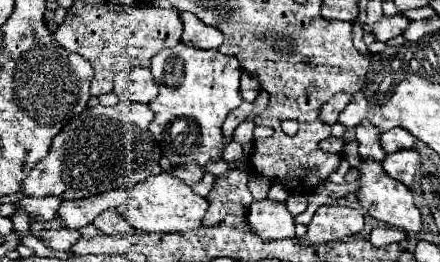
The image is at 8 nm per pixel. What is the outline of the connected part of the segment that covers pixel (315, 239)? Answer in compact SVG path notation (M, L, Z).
M320 206L308 224L304 238L296 238L300 246L326 244L332 240L344 240L362 230L364 216L356 208L348 206Z

